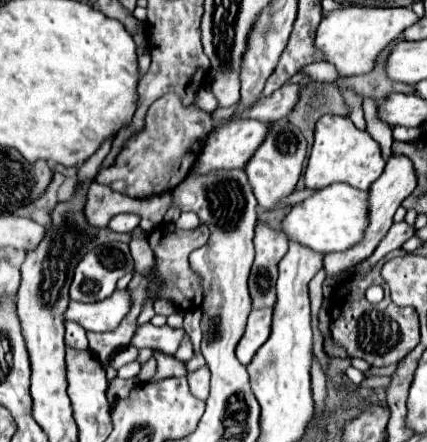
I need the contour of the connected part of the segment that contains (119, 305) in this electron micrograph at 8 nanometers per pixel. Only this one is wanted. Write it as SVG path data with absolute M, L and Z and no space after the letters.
M114 291L112 297L100 301L100 303L76 303L76 301L70 301L68 305L68 311L64 311L64 321L74 321L78 323L80 327L84 327L86 331L112 331L118 327L120 319L124 319L124 315L128 313L130 309L130 297L126 291Z

